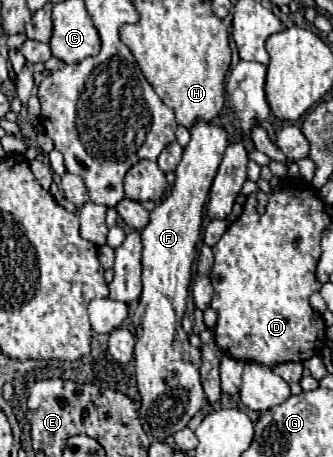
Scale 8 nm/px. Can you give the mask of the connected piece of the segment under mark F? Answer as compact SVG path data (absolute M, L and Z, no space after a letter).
M196 119L190 135L192 139L184 147L182 161L176 167L172 193L150 213L150 223L140 231L144 291L134 313L134 361L138 391L142 395L142 427L146 435L156 441L164 441L166 437L184 429L206 403L206 395L200 383L200 351L190 345L188 335L182 329L182 317L186 313L196 243L200 239L202 207L208 199L212 179L218 171L226 147L230 145L230 139L226 129L204 119Z

